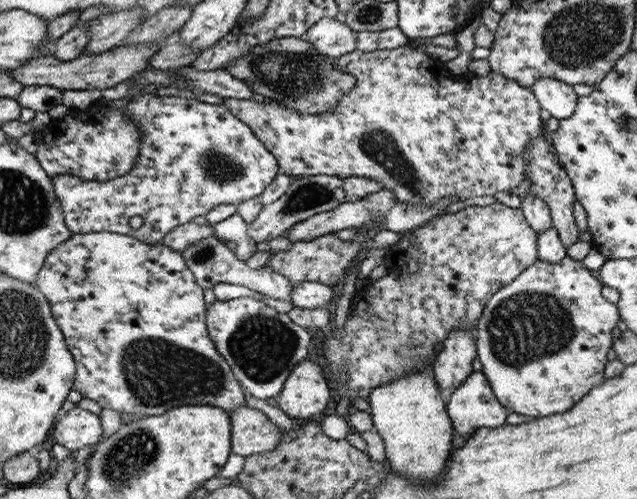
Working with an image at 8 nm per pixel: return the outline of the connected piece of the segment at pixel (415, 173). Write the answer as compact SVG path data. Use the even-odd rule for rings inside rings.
M408 45L400 46L392 50L373 50L372 52L364 52L358 49L354 52L345 54L333 60L334 67L338 67L340 71L352 74L357 78L356 84L348 94L344 94L338 101L338 104L332 110L326 110L322 114L298 114L298 110L290 110L278 102L269 103L257 102L254 99L238 100L235 98L225 98L224 106L230 110L238 120L246 122L250 126L258 140L266 145L266 148L276 157L281 172L289 175L292 179L298 177L312 177L317 175L345 177L363 177L372 178L383 185L384 190L390 190L395 196L396 202L410 204L411 206L419 206L419 208L431 208L441 198L446 196L458 196L459 200L466 200L476 196L494 196L496 192L512 191L520 183L525 180L526 168L526 147L530 145L530 141L545 133L540 118L541 106L534 96L531 88L520 86L518 82L504 78L498 72L490 72L485 77L470 78L467 74L452 75L446 68L446 62L435 59L427 55L422 50L412 48Z

